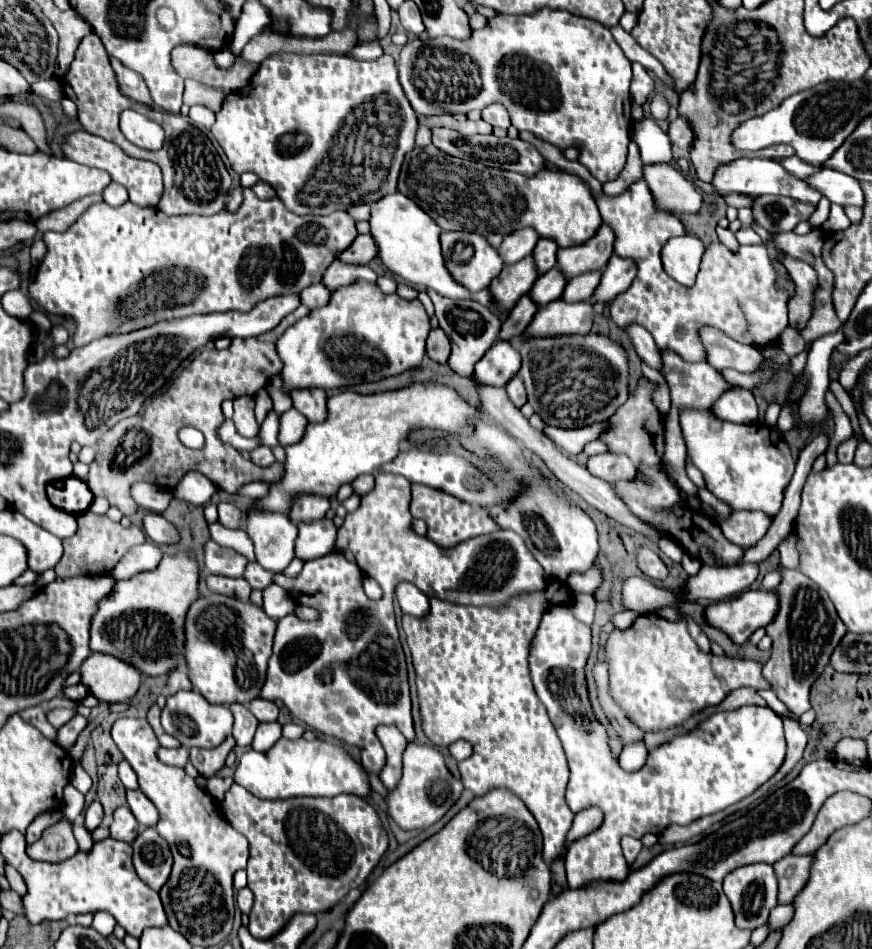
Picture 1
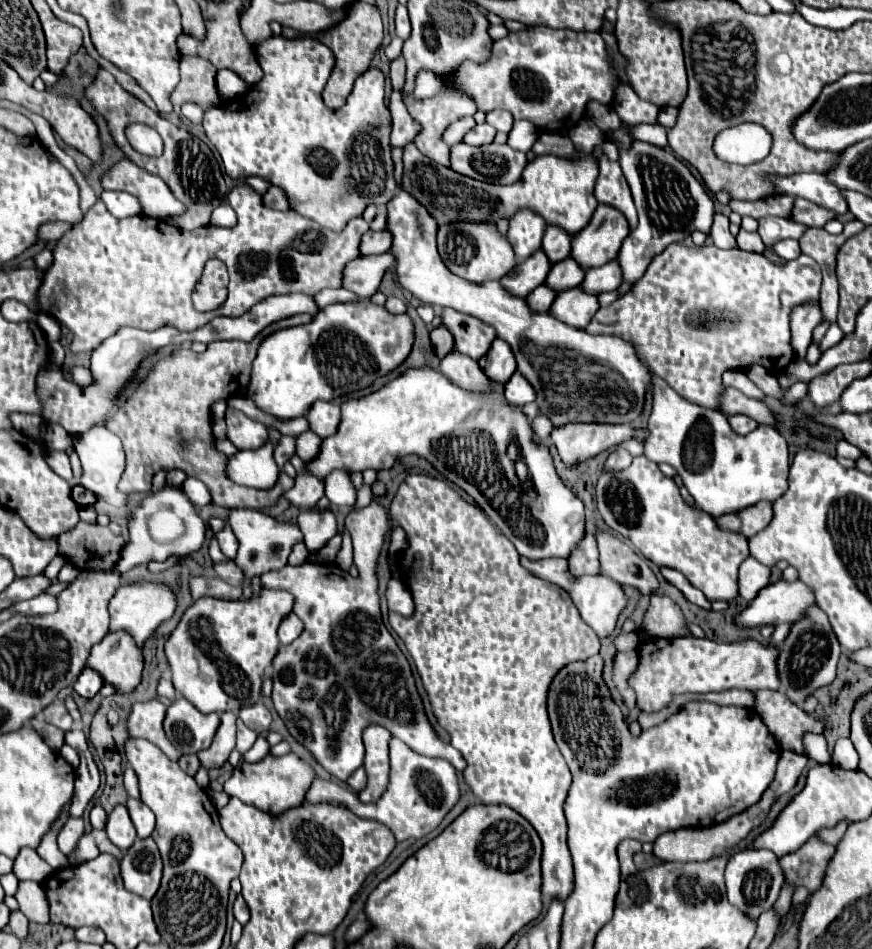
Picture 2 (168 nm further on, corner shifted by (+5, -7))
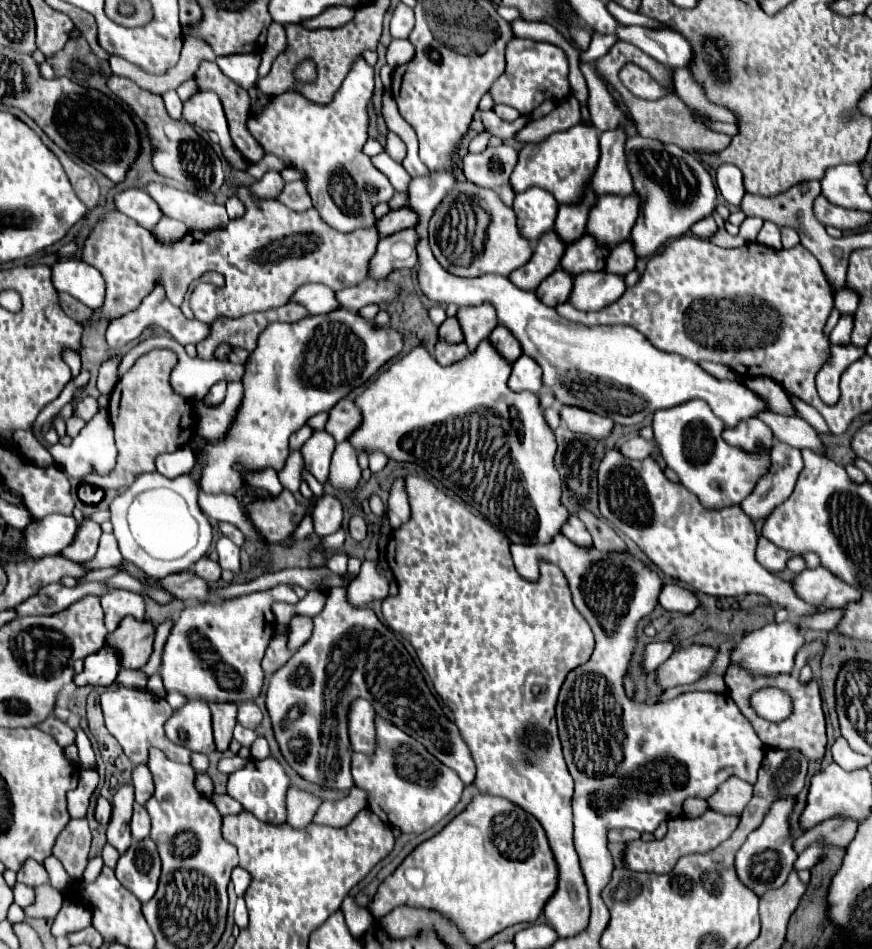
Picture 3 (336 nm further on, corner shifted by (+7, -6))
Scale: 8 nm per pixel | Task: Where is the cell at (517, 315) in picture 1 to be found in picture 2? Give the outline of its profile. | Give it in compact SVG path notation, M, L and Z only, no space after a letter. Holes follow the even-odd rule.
M538 286L528 298L526 298L526 302L528 302L528 308L532 310L532 312L538 312L538 314L544 314L544 312L548 312L548 308L550 308L550 302L556 298L556 292L552 292L548 286Z

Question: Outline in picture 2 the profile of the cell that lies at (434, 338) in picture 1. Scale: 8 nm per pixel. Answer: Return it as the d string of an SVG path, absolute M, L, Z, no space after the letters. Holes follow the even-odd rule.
M440 326L440 328L434 328L430 332L430 340L432 340L432 346L434 346L434 352L438 358L444 358L452 348L454 348L454 338L450 338L450 332Z

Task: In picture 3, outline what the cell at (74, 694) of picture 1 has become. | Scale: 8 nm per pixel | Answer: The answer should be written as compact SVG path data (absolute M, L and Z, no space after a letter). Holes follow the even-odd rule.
M108 643L84 659L84 671L74 677L76 685L102 685L108 687L116 681L120 671L120 653Z

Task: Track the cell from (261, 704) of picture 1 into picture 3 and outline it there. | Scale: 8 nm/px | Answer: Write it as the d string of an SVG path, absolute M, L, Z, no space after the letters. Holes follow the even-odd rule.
M242 701L238 705L238 723L250 729L256 729L262 721L262 713L254 701Z

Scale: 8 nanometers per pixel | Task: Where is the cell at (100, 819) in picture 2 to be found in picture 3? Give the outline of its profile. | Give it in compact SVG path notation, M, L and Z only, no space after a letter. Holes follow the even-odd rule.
M98 797L98 805L96 805L96 819L102 823L102 825L108 825L112 817L112 803L104 797Z

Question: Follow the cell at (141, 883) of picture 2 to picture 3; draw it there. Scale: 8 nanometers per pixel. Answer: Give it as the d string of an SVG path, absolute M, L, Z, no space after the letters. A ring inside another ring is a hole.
M150 837L134 841L130 849L118 859L116 877L142 903L150 901L160 879L160 857L156 843Z

